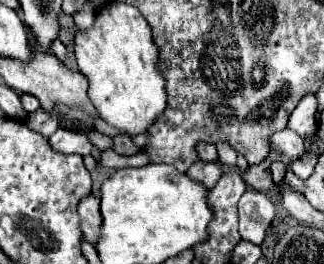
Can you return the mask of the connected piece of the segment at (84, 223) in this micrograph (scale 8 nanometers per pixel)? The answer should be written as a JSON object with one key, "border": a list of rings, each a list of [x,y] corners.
{"border":[[[87,195],[77,205],[79,227],[83,237],[95,245],[95,235],[99,235],[99,199],[95,195]]]}

